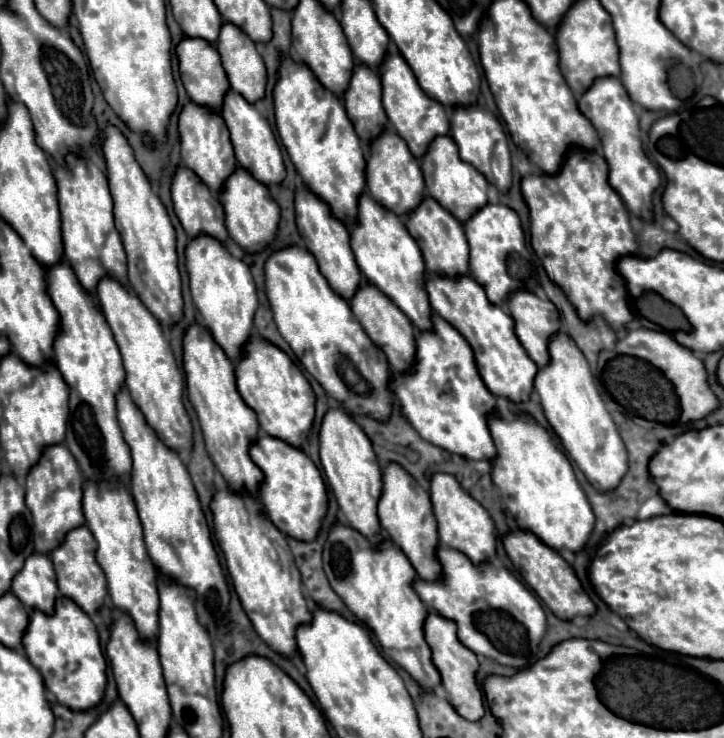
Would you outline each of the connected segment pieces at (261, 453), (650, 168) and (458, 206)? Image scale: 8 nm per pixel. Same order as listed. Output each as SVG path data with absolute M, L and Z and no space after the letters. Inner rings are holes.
M261 434L257 442L249 446L251 460L263 472L263 482L259 484L259 498L269 520L287 536L309 542L317 536L321 518L327 510L327 492L321 472L313 460L299 448L287 444L285 440Z
M615 76L595 78L591 88L581 94L577 104L579 104L579 110L591 120L591 124L595 126L599 134L601 150L609 164L611 188L621 196L621 200L627 204L627 208L635 216L643 220L651 220L651 194L661 184L661 176L659 176L659 170L651 164L651 160L645 156L641 148L639 120L621 80Z
M435 136L433 142L429 144L425 156L419 160L419 164L421 164L423 176L425 176L427 192L443 208L447 208L457 220L465 220L465 216L469 216L469 212L473 212L473 208L477 208L477 204L485 204L487 180L485 180L485 176L481 176L481 172L477 172L477 168L473 168L473 164L459 158L457 144L451 136Z

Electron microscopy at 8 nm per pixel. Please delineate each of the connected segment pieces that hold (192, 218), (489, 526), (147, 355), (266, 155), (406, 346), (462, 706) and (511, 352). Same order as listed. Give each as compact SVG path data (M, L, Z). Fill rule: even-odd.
M185 166L175 170L171 198L175 214L181 220L187 236L193 236L193 232L213 232L213 236L227 240L221 204L217 204L217 196L213 196L213 192L193 170Z
M433 474L431 478L431 504L437 518L437 532L439 532L439 544L457 548L459 552L467 554L475 564L481 560L493 560L495 558L495 526L489 516L489 512L473 500L451 474Z
M103 276L95 288L101 310L111 326L115 342L121 350L123 368L125 368L125 386L131 392L133 402L143 412L149 426L159 434L159 438L173 450L193 448L193 428L189 416L183 408L183 378L177 370L177 362L169 348L169 342L163 336L159 320L149 312L141 298L119 280Z
M229 90L223 98L221 116L227 122L227 128L231 132L231 144L235 148L237 162L247 172L251 172L257 180L261 180L263 184L279 184L285 178L285 166L283 166L281 150L279 150L279 144L275 140L275 134L273 134L269 122L261 116L257 106L247 102L241 94Z
M363 280L355 292L355 296L349 300L353 314L357 316L357 320L361 322L361 326L365 328L365 332L369 334L369 338L385 352L387 360L389 360L389 368L393 374L401 372L401 368L405 368L405 364L409 364L409 360L413 360L413 336L415 336L415 328L411 324L411 320L373 284L369 284L367 280Z
M429 612L429 616L425 618L423 632L425 632L425 642L429 644L429 648L433 652L433 664L441 674L441 680L443 680L441 684L449 694L449 702L453 704L453 708L457 710L459 716L463 716L467 720L479 720L483 716L485 708L483 708L481 690L475 682L475 670L477 670L475 654L457 640L453 620L445 620L443 616L437 616L435 612Z
M427 274L425 290L429 294L433 312L449 320L449 324L453 324L453 328L457 328L473 348L475 364L485 386L493 394L505 396L511 402L527 400L533 390L533 376L537 374L537 364L533 364L533 360L525 356L525 348L521 348L521 342L517 340L517 336L513 336L513 320L509 320L509 314L501 306L489 302L485 290L471 276L451 278Z

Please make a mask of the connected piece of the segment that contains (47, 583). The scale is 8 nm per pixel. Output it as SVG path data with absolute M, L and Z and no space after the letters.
M33 552L13 578L11 592L27 608L41 608L43 612L53 612L57 582L53 576L53 564L49 564L49 556Z

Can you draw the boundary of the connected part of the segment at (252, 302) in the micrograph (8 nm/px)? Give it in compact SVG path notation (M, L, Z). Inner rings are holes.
M199 234L187 244L185 266L189 272L191 296L203 318L203 324L209 328L215 342L225 350L225 354L231 360L237 360L241 344L245 344L245 340L251 336L253 314L257 310L257 292L249 266L229 254L223 242L209 234Z

